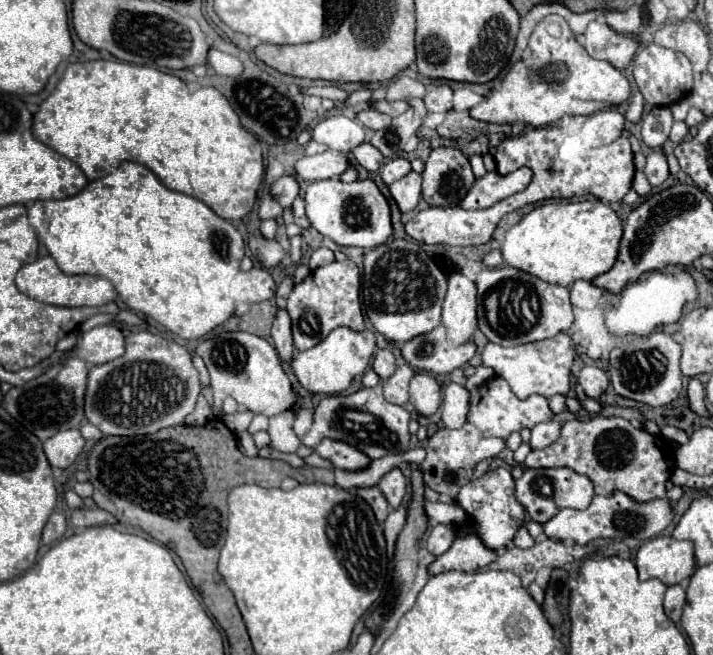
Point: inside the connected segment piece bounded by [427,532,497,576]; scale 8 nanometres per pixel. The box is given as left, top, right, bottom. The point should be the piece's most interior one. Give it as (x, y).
(467, 553)

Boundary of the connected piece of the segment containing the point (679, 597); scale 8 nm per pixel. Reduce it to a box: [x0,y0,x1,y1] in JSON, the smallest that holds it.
[665,584,685,624]

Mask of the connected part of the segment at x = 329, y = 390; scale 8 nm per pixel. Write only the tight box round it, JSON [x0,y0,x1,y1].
[291,326,375,394]

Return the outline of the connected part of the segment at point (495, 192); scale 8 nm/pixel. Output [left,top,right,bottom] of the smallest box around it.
[461,168,533,210]

